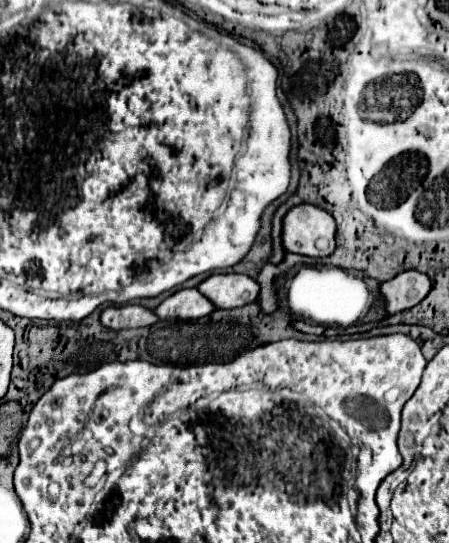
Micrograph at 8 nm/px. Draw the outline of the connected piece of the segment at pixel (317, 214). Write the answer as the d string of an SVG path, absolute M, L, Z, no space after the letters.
M312 203L294 205L282 219L282 247L288 253L310 257L330 255L336 247L334 233L334 217Z

